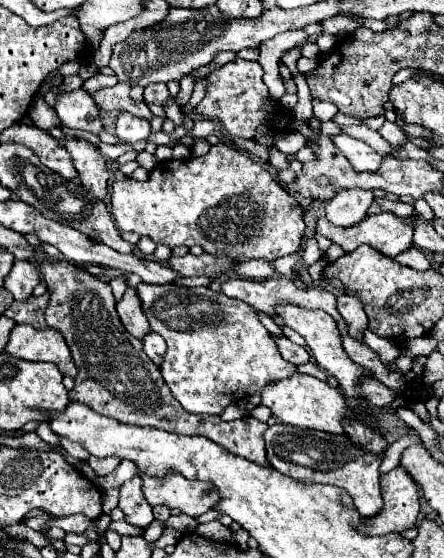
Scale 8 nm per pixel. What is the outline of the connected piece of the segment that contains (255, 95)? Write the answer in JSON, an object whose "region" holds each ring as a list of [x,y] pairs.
{"region":[[[236,58],[234,62],[228,62],[224,66],[218,66],[212,74],[208,74],[208,86],[204,100],[194,108],[194,114],[206,120],[218,120],[230,134],[254,140],[256,130],[260,126],[266,126],[268,130],[294,130],[300,132],[306,138],[306,144],[312,140],[312,128],[306,122],[298,122],[292,118],[290,110],[284,110],[280,106],[272,106],[270,112],[264,112],[264,104],[270,98],[270,92],[266,84],[262,82],[262,66],[256,60],[242,60]]]}

